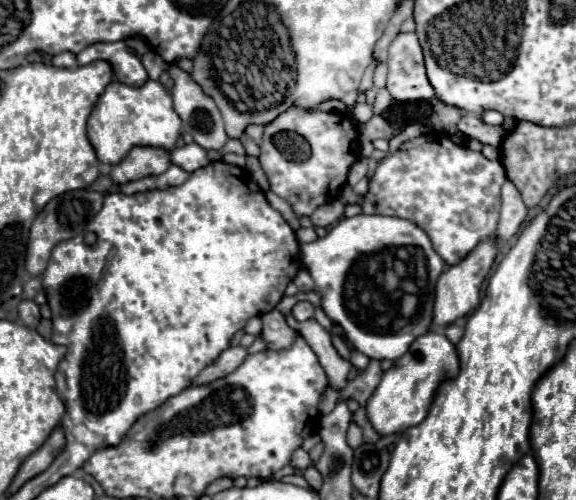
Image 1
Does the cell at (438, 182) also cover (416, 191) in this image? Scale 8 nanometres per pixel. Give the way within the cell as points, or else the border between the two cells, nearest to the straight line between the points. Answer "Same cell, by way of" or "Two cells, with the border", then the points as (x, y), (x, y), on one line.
Same cell, by way of (426, 187)

